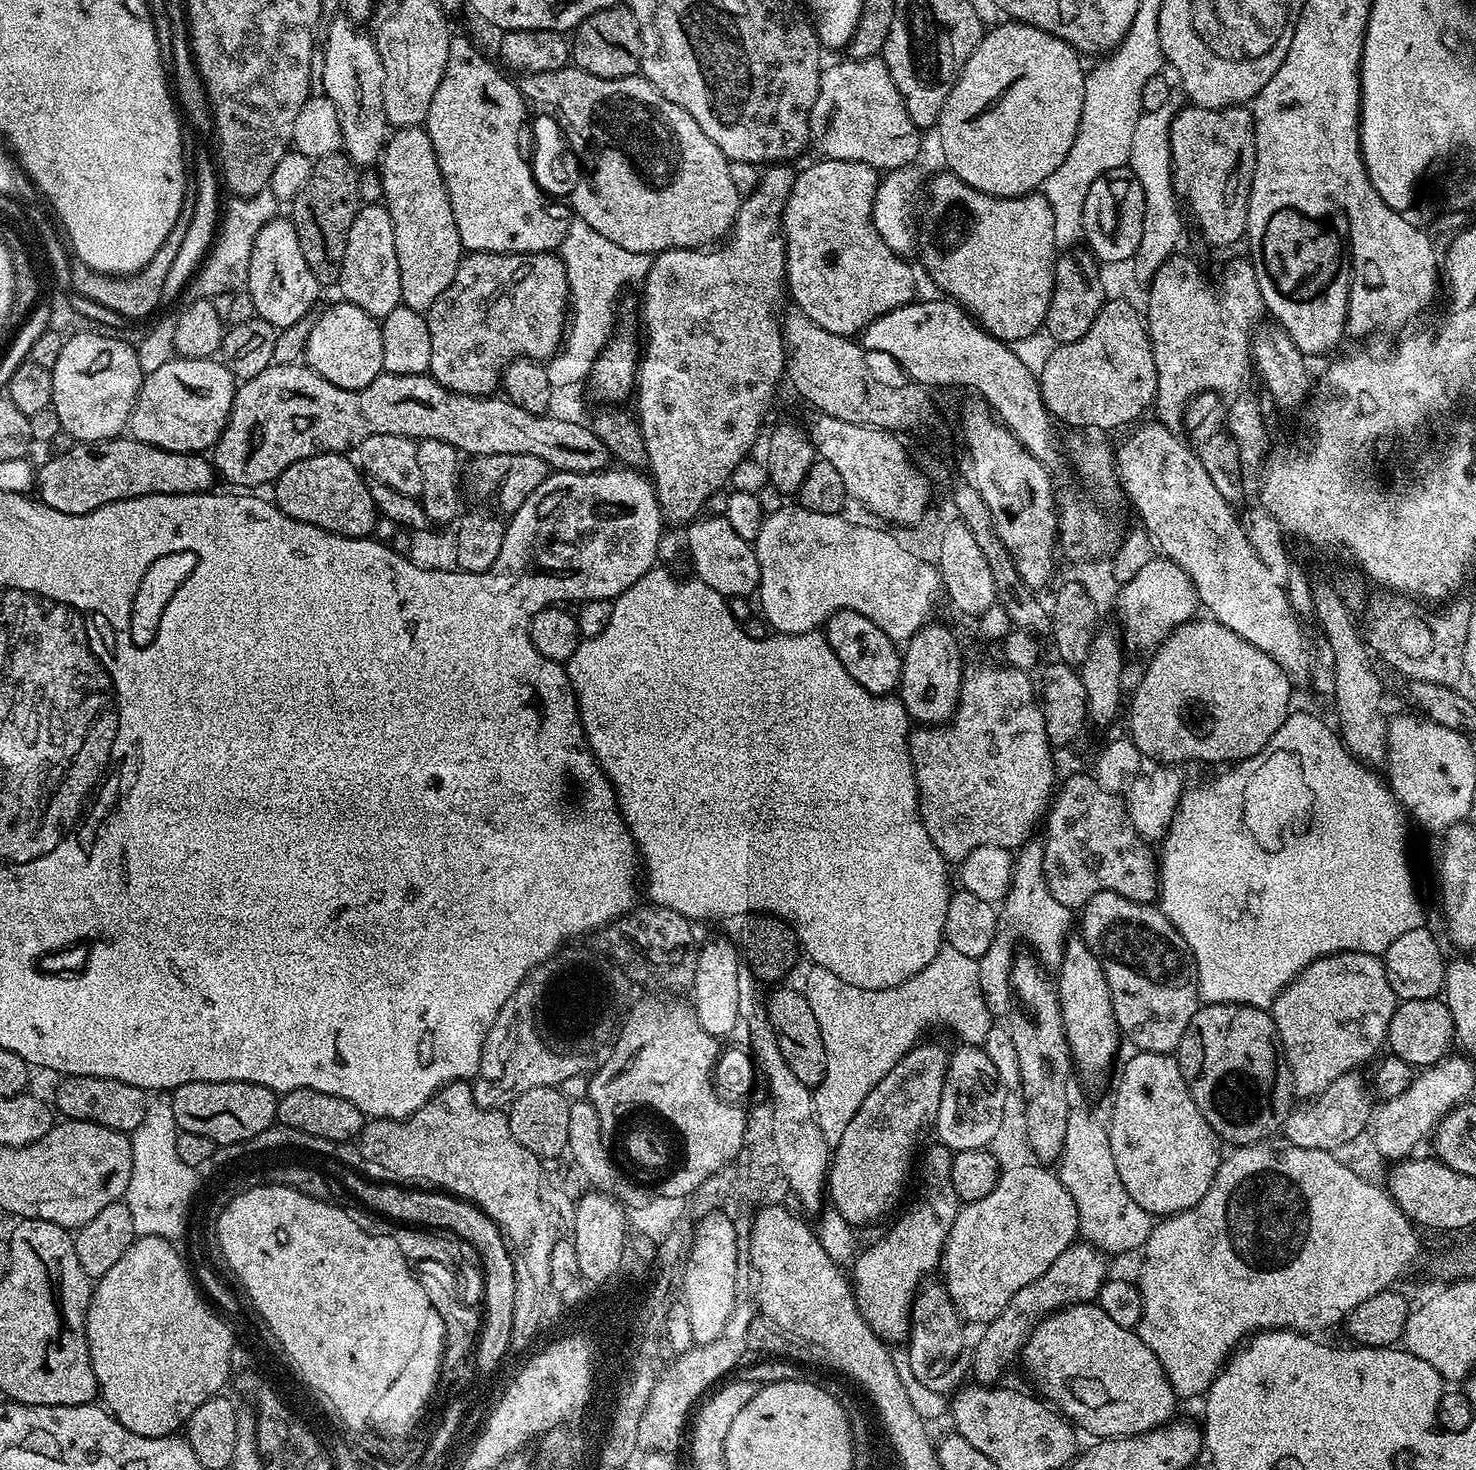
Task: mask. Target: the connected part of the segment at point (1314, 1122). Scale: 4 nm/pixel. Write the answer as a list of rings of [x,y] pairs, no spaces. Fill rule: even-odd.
[[[1353,1070],[1334,1078],[1326,1090],[1301,1103],[1304,1104],[1301,1108],[1300,1105],[1293,1107],[1284,1119],[1283,1139],[1289,1140],[1294,1146],[1306,1146],[1306,1150],[1317,1148],[1335,1153],[1340,1150],[1336,1148],[1358,1139],[1363,1132],[1365,1135],[1369,1131],[1374,1111],[1374,1096],[1358,1073],[1359,1071]]]

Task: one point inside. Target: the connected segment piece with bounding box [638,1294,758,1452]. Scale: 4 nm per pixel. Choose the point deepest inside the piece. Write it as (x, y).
(666, 1415)

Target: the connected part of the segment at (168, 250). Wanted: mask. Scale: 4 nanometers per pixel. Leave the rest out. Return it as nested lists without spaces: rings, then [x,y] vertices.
[[[194,180],[187,181],[184,187],[182,210],[179,211],[178,219],[174,227],[166,236],[166,241],[158,248],[156,254],[142,270],[131,276],[107,276],[96,272],[85,264],[77,263],[70,272],[73,288],[82,296],[112,310],[126,318],[142,318],[152,313],[159,304],[163,303],[162,289],[166,284],[167,272],[170,271],[171,263],[175,261],[179,247],[186,238],[187,229],[190,227],[191,216],[194,215],[195,203],[198,190]]]

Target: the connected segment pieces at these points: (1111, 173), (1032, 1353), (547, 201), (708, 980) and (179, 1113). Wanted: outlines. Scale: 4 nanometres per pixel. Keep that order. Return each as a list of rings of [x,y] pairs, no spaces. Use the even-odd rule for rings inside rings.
[[[1128,166],[1106,170],[1090,186],[1086,206],[1082,206],[1082,226],[1087,247],[1101,265],[1131,261],[1142,239],[1145,207],[1142,183]]]
[[[1089,1302],[1087,1304],[1070,1304],[1066,1308],[1053,1312],[1051,1316],[1047,1316],[1038,1327],[1028,1333],[1028,1339],[1024,1342],[1022,1349],[1022,1360],[1024,1356],[1024,1368],[1032,1375],[1037,1386],[1040,1387],[1039,1395],[1043,1397],[1049,1405],[1055,1406],[1060,1415],[1067,1418],[1081,1433],[1089,1432],[1092,1438],[1107,1438],[1119,1436],[1136,1436],[1143,1432],[1152,1431],[1169,1423],[1177,1415],[1176,1403],[1178,1397],[1176,1391],[1170,1386],[1170,1382],[1166,1378],[1166,1374],[1162,1370],[1162,1366],[1158,1362],[1158,1358],[1154,1358],[1154,1350],[1150,1350],[1150,1346],[1146,1346],[1146,1342],[1142,1342],[1139,1331],[1127,1328],[1126,1326],[1117,1326],[1110,1317],[1106,1315],[1106,1310],[1100,1308],[1099,1303]]]
[[[464,36],[451,37],[445,74],[430,102],[426,127],[465,253],[556,252],[559,249],[574,213],[567,203],[554,202],[535,181],[531,159],[526,155],[532,139],[529,105],[519,87],[513,81],[511,84]]]
[[[708,940],[699,945],[696,953],[696,969],[690,989],[690,1007],[706,1034],[723,1038],[740,1024],[738,1014],[738,974],[742,970],[742,958],[735,947],[724,940]]]
[[[224,1080],[221,1083],[184,1083],[171,1091],[170,1099],[179,1131],[203,1134],[219,1146],[247,1143],[262,1130],[272,1127],[276,1121],[279,1097],[269,1088],[257,1084]]]

